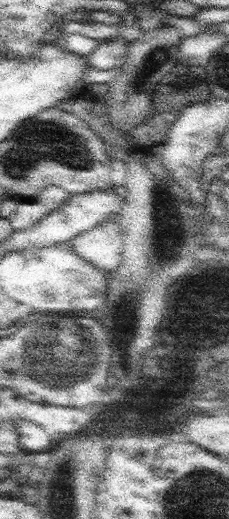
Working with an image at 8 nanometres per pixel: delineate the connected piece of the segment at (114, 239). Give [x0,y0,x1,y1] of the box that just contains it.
[72,221,124,271]

